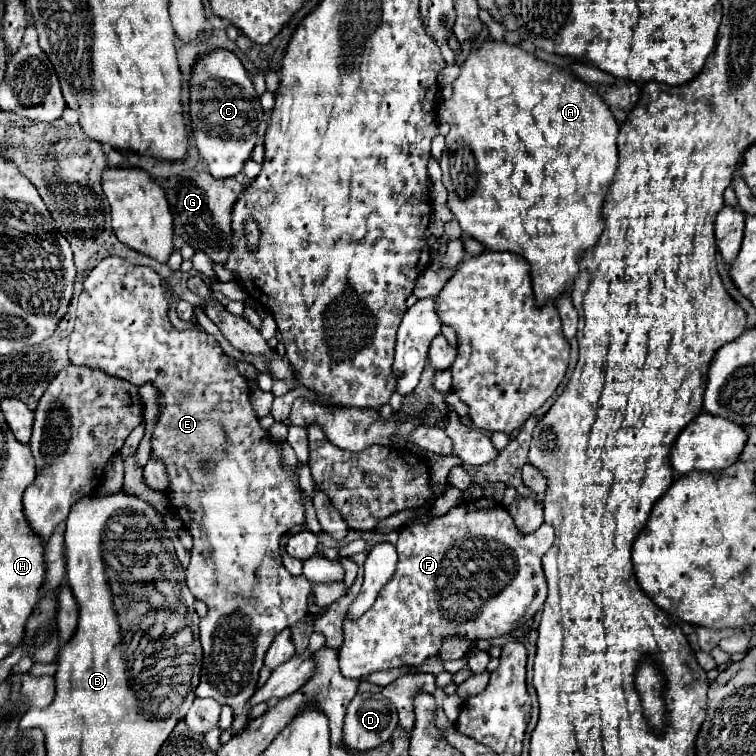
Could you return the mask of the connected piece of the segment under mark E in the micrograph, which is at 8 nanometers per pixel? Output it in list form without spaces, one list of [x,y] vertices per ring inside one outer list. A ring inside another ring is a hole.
[[[110,256],[104,258],[84,280],[82,286],[82,294],[78,298],[78,310],[76,310],[76,326],[74,332],[70,334],[70,346],[68,346],[68,354],[70,354],[70,362],[72,364],[84,364],[84,366],[92,366],[92,368],[100,368],[112,376],[118,376],[122,380],[128,380],[134,386],[144,386],[144,384],[152,384],[158,390],[158,404],[160,404],[160,416],[156,422],[156,428],[152,432],[152,458],[164,462],[166,466],[166,474],[168,474],[168,502],[170,502],[170,512],[176,514],[182,524],[188,528],[188,532],[194,538],[194,546],[190,550],[192,560],[190,566],[186,570],[186,586],[190,588],[190,592],[194,594],[196,600],[206,602],[208,606],[208,614],[206,618],[200,620],[200,642],[202,642],[202,650],[204,650],[204,658],[202,658],[202,674],[200,674],[200,684],[196,688],[196,696],[198,698],[214,698],[220,704],[226,704],[232,708],[234,714],[234,722],[232,722],[232,730],[234,734],[240,734],[246,724],[250,724],[250,704],[248,704],[248,696],[252,696],[252,692],[256,692],[256,682],[260,676],[260,670],[264,666],[264,656],[272,644],[272,640],[276,638],[276,634],[284,628],[290,628],[292,624],[296,624],[298,620],[302,620],[306,616],[306,600],[308,594],[312,592],[312,584],[304,578],[304,576],[292,576],[284,564],[282,564],[282,556],[280,556],[280,538],[284,532],[288,532],[288,528],[292,526],[304,526],[306,518],[304,518],[304,498],[300,496],[300,484],[298,484],[298,472],[290,472],[288,468],[284,468],[282,464],[282,442],[276,442],[270,438],[270,434],[266,430],[262,430],[262,426],[258,424],[258,416],[254,412],[254,406],[250,404],[250,388],[248,388],[248,380],[242,378],[236,370],[236,360],[228,358],[224,354],[224,350],[220,348],[218,340],[210,334],[206,334],[204,330],[198,330],[198,324],[194,324],[190,330],[176,330],[168,318],[168,300],[162,288],[162,278],[158,276],[158,272],[150,266],[134,266],[128,260],[120,258],[120,256]]]

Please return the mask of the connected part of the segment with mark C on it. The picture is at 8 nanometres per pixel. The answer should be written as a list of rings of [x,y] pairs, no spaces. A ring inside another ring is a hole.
[[[228,50],[206,54],[192,70],[190,120],[196,146],[214,178],[232,178],[252,158],[254,146],[266,134],[268,118],[260,106],[250,74]]]

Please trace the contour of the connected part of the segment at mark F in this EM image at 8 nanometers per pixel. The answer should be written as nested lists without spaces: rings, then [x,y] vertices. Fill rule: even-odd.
[[[478,498],[478,500],[468,500],[458,504],[456,508],[452,508],[446,516],[440,518],[432,518],[430,522],[410,522],[406,526],[400,528],[400,538],[396,544],[396,552],[398,552],[398,564],[396,564],[396,572],[392,576],[392,580],[380,590],[374,606],[358,620],[358,622],[350,622],[348,618],[344,620],[344,644],[340,650],[340,670],[346,678],[360,678],[366,674],[372,674],[376,670],[390,670],[390,668],[400,668],[400,666],[420,666],[426,658],[436,656],[440,650],[440,644],[446,636],[452,634],[464,634],[470,640],[480,640],[480,638],[496,638],[496,636],[504,636],[508,634],[526,614],[526,610],[530,608],[530,604],[534,602],[534,598],[546,598],[546,578],[542,572],[542,556],[550,550],[550,546],[554,544],[554,530],[548,524],[542,524],[536,532],[532,534],[522,534],[516,526],[512,516],[494,500],[488,498]]]

